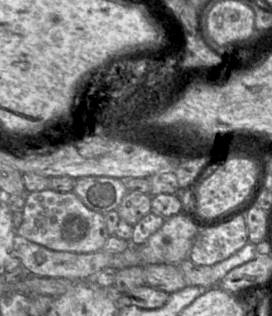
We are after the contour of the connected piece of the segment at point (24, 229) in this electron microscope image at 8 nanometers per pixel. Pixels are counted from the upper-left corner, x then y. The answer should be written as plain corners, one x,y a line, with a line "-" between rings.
46,189
27,193
22,213
23,221
16,229
16,235
53,251
78,254
94,253
102,249
109,237
104,214
89,209
74,192
60,193

